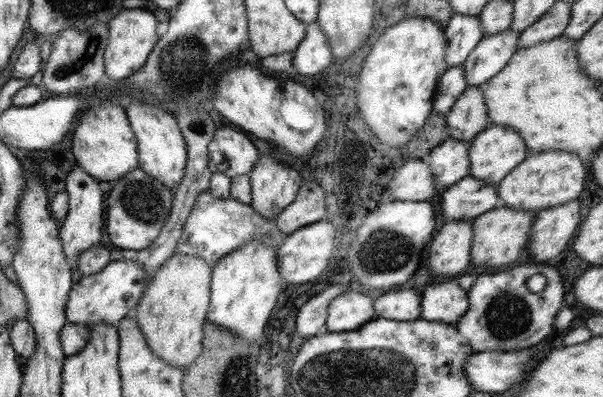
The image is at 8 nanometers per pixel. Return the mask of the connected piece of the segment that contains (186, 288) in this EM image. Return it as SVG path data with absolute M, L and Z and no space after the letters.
M174 252L154 272L132 313L152 354L182 371L203 350L201 341L209 306L210 279L211 269L204 260Z

